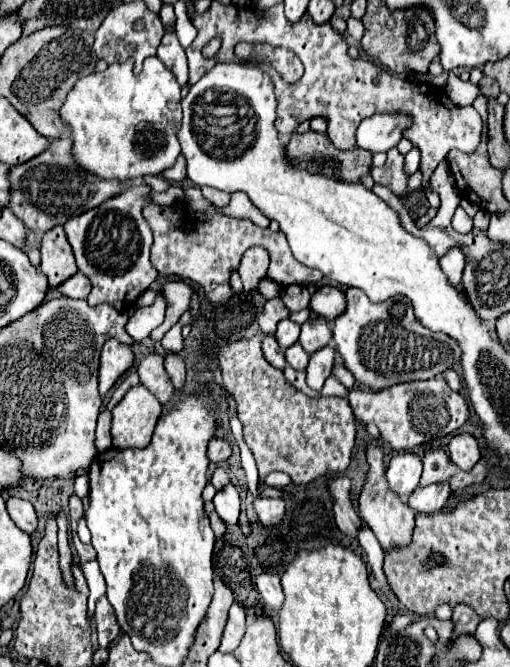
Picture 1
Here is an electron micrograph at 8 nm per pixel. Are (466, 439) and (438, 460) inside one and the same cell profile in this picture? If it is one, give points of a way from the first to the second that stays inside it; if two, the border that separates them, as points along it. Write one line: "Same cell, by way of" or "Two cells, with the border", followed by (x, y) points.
Two cells, with the border (448, 453), (448, 455), (451, 457), (451, 460), (459, 468), (461, 468), (461, 470), (468, 471)

